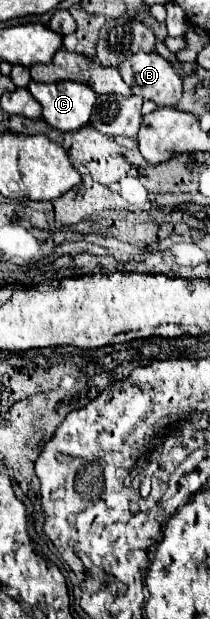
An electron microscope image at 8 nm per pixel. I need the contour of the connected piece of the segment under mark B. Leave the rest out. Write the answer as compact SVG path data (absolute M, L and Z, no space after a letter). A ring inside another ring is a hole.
M142 50L136 52L134 56L130 56L128 60L124 60L118 66L118 72L120 72L122 80L130 86L132 94L142 96L144 100L152 100L158 106L174 106L182 96L182 80L180 80L180 76L172 68L172 64L168 60L164 60L156 52L142 52Z

